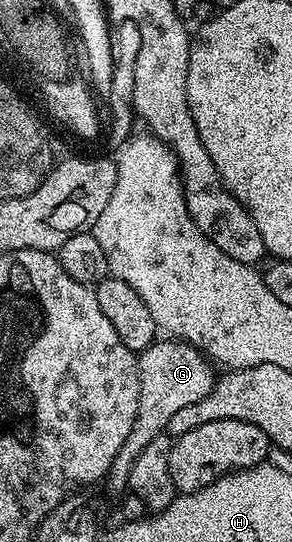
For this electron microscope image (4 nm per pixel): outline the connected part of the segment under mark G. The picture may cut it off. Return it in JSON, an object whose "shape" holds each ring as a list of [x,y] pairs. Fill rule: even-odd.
{"shape":[[[155,340],[137,355],[138,379],[140,380],[140,400],[136,408],[136,420],[132,420],[132,430],[124,444],[120,444],[120,452],[116,452],[116,460],[112,460],[110,471],[106,473],[104,486],[115,496],[121,495],[130,485],[132,464],[136,464],[136,456],[144,452],[144,447],[156,436],[167,433],[166,425],[180,408],[188,408],[188,404],[196,404],[212,392],[216,381],[215,367],[211,359],[196,346],[181,340]]]}

